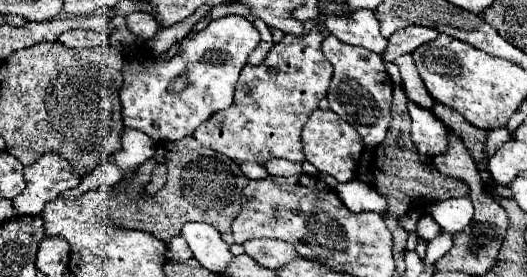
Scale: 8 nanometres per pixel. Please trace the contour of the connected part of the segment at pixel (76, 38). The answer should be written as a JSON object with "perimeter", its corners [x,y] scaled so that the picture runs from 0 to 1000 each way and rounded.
{"perimeter":[[[125,108],[110,130],[110,152],[129,173],[182,173],[190,159],[201,159],[205,137],[178,108]]]}

